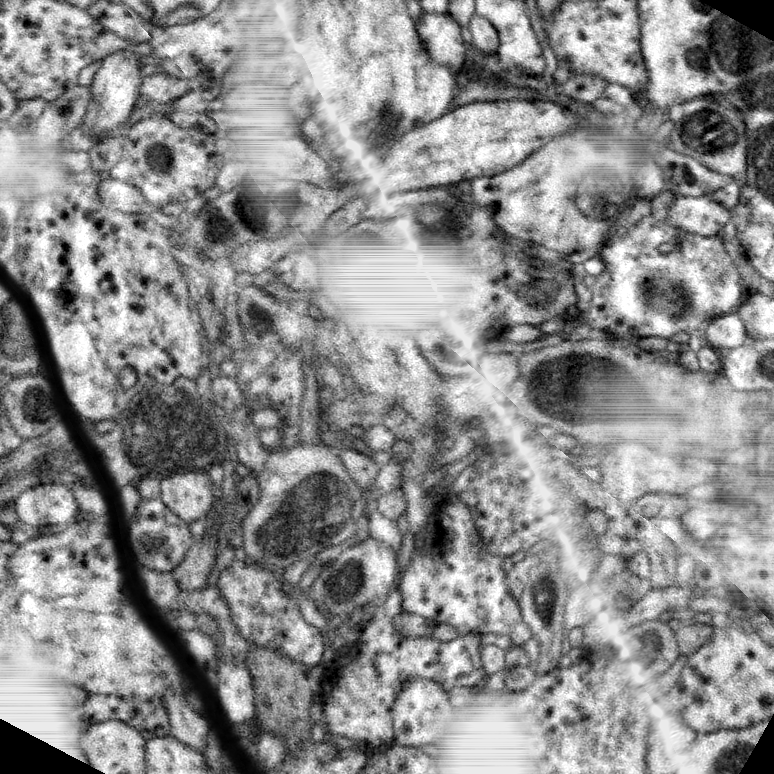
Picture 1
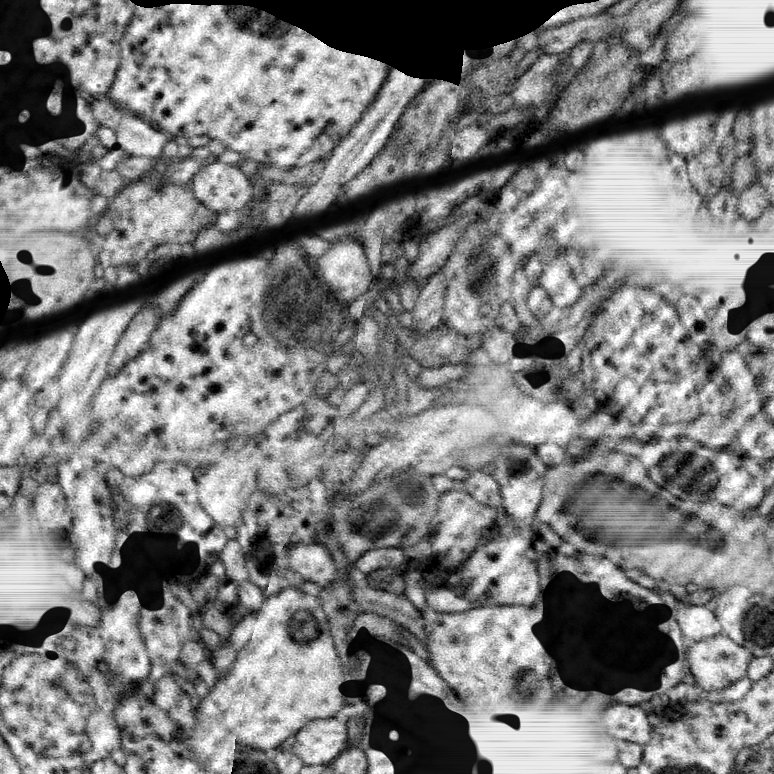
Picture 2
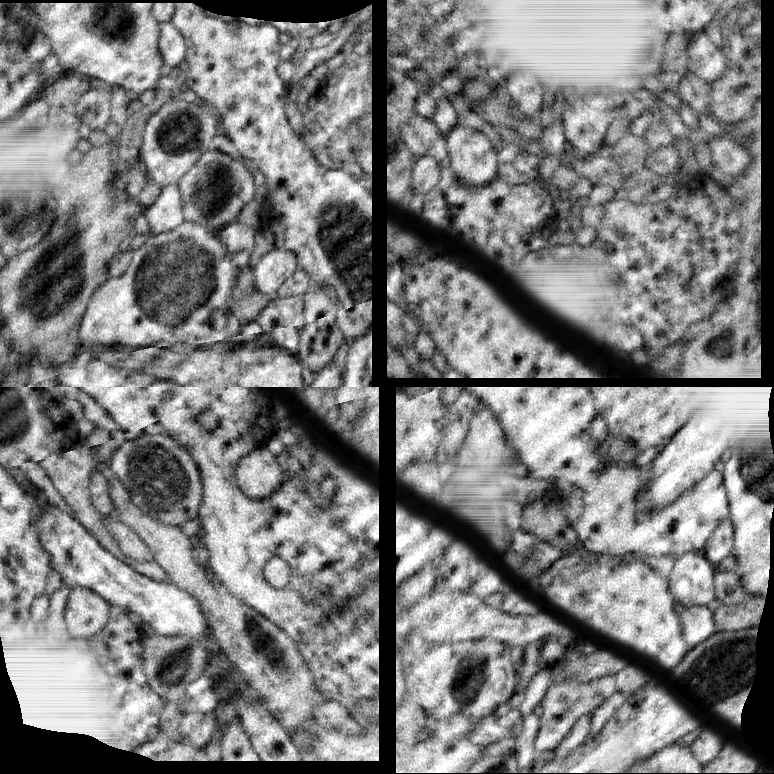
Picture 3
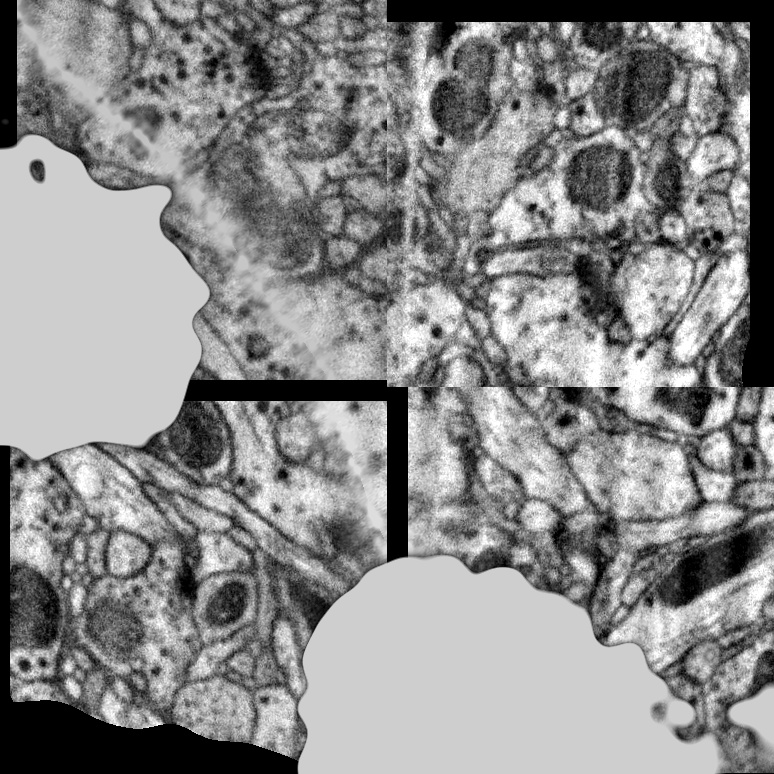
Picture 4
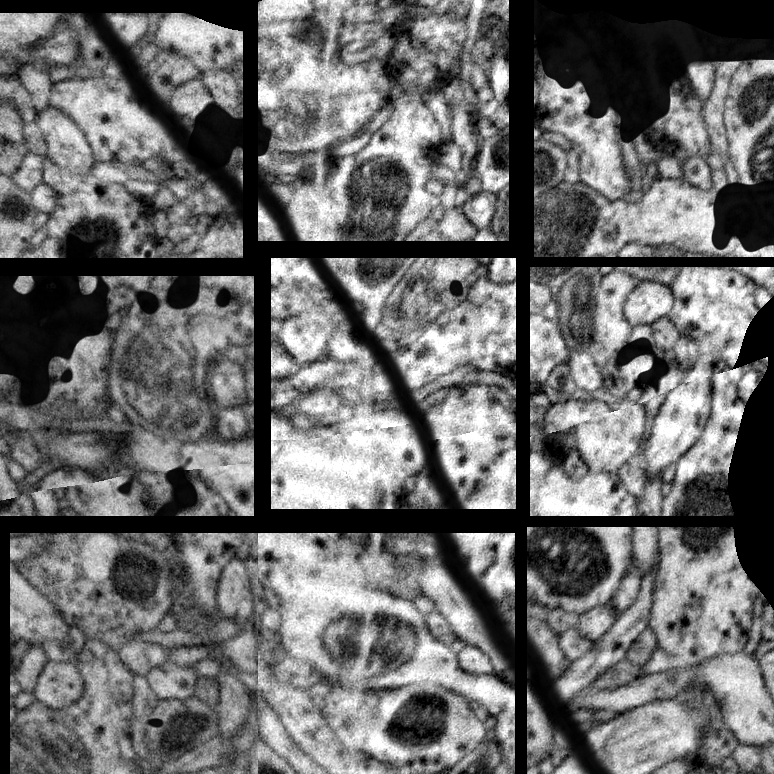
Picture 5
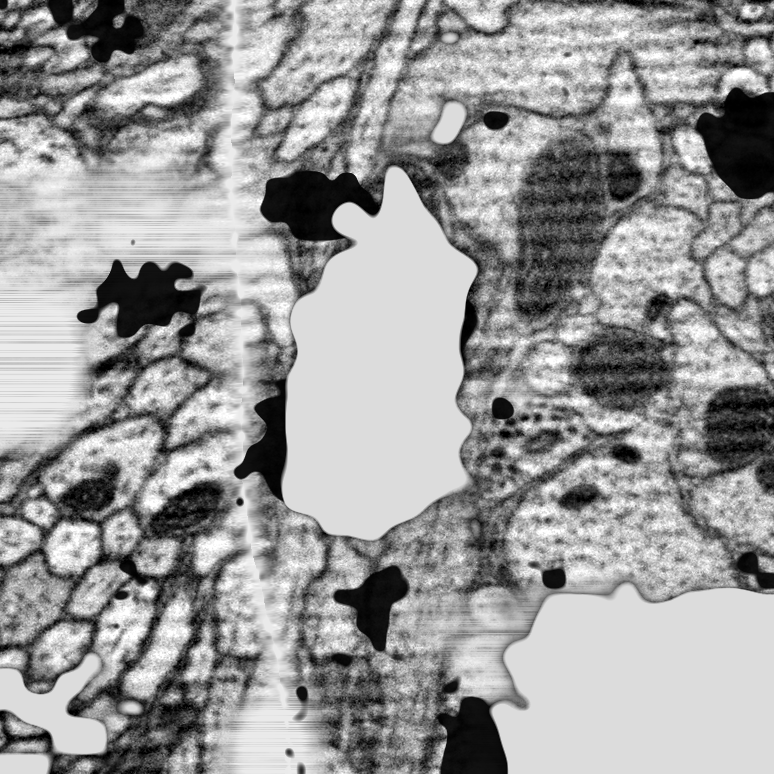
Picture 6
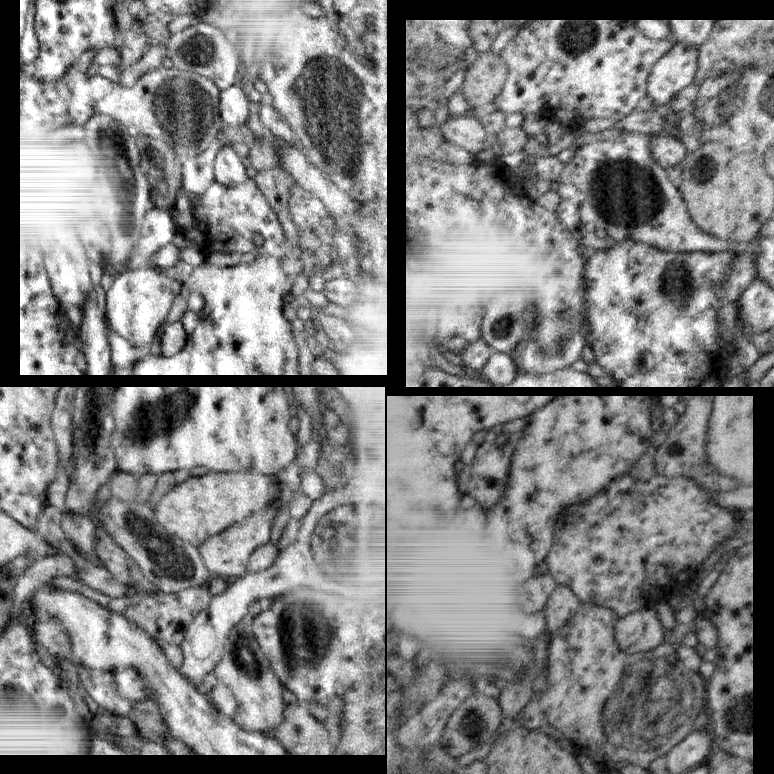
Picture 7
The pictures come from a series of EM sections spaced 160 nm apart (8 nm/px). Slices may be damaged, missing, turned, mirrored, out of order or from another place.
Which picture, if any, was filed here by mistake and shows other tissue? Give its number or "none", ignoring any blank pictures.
6

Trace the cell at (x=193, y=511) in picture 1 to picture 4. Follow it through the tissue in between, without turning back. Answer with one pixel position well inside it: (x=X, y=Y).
(x=293, y=436)

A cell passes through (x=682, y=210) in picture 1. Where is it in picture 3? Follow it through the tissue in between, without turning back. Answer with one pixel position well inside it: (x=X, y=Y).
(x=280, y=266)

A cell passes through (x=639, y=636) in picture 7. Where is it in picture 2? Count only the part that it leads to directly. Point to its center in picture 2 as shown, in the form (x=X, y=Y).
(x=221, y=189)

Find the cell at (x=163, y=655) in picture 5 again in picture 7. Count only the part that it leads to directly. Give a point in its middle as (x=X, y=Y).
(x=564, y=602)

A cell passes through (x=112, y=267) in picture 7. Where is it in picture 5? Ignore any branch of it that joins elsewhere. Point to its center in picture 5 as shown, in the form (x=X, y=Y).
(x=612, y=335)

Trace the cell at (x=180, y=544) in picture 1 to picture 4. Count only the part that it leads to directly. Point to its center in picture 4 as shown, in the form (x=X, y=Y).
(x=192, y=433)

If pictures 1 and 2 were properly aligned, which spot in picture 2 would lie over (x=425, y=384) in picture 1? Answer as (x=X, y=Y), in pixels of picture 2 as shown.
(x=513, y=426)

